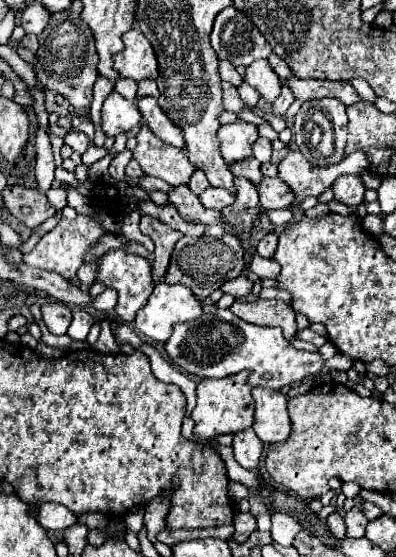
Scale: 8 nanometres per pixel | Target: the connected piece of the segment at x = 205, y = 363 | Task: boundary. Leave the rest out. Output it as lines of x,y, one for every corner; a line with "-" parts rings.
230,310
202,314
202,318
198,318
196,322
176,326
172,338
166,342
166,352
176,366
200,378
224,378
242,370
250,370
252,376
248,384
270,390
280,390
280,386
296,386
308,376
318,374
326,366
324,358
318,352
312,354
294,348
292,342
284,338
280,328
262,328
248,324
242,318
234,316

